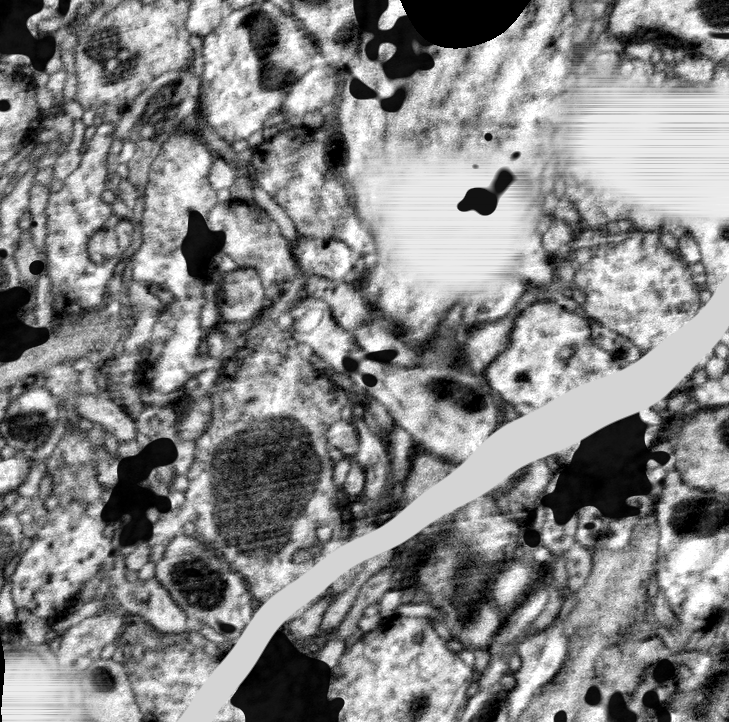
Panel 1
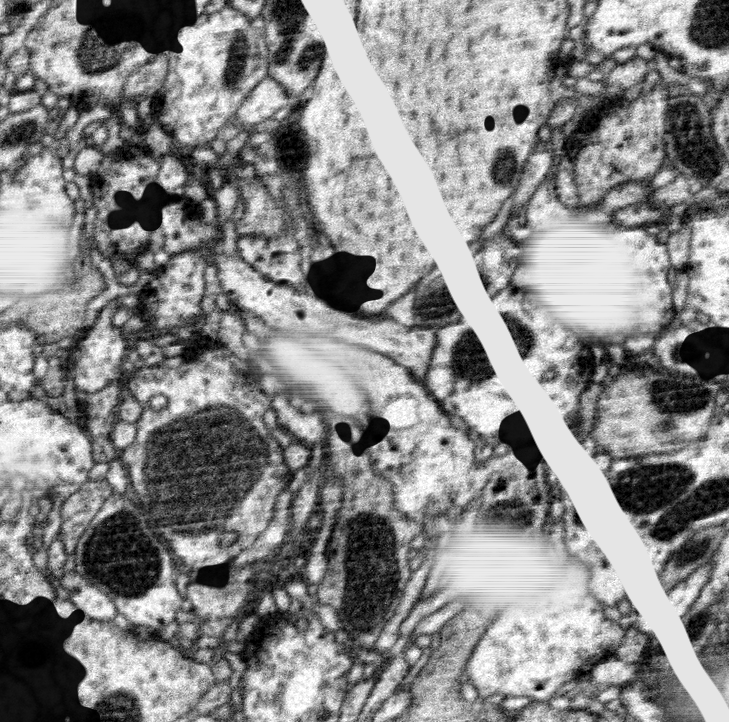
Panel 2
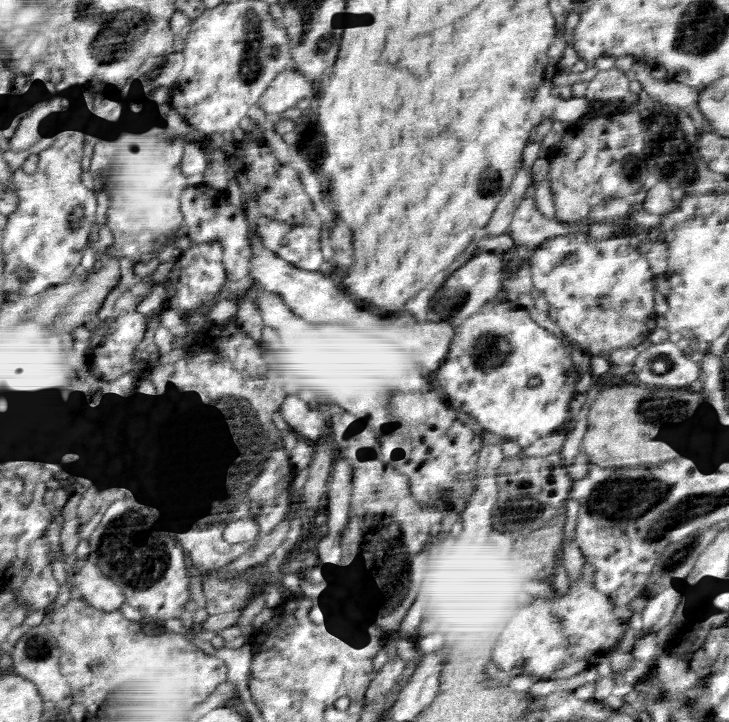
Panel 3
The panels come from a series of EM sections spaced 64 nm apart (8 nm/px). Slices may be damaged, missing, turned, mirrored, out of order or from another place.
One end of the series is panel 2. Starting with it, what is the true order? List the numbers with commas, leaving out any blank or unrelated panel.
2, 3, 1

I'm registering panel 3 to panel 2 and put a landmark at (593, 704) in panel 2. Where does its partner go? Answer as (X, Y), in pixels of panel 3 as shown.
(607, 697)

